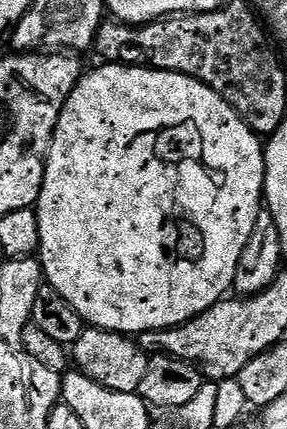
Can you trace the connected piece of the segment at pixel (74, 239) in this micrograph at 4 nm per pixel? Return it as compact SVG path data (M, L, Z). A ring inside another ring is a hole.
M107 63L99 66L103 67L88 75L86 72L80 78L73 93L69 93L55 126L51 151L47 154L47 172L37 204L41 229L37 258L43 264L46 282L80 315L84 324L100 327L102 331L118 331L120 335L135 337L141 331L160 331L188 323L209 310L214 303L220 302L232 290L237 261L241 261L241 253L249 242L249 233L253 233L253 225L257 225L259 212L265 207L265 147L260 136L251 130L246 119L231 103L222 99L200 79L190 79L188 75L173 70L156 71L146 65Z

